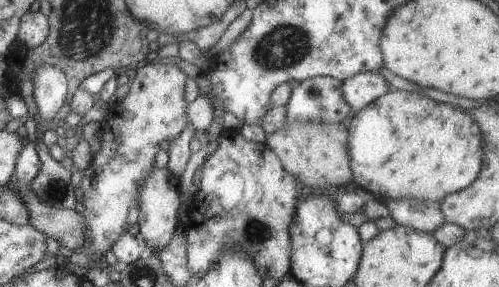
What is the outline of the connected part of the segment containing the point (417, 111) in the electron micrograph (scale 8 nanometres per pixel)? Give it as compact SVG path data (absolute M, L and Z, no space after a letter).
M389 90L353 113L346 122L349 131L349 158L353 181L359 191L378 200L415 198L440 202L469 184L481 170L483 132L466 110L453 104L436 102L423 94L407 90Z

